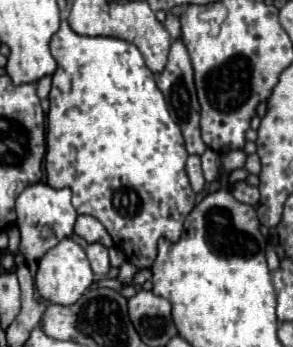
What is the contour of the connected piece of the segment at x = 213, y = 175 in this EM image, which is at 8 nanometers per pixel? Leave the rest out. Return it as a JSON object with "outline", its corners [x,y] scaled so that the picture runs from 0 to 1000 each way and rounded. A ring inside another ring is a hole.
{"outline":[[[703,429],[689,458],[689,493],[696,493],[696,516],[703,527],[724,527],[744,516],[744,464],[737,464],[737,441],[724,429]]]}

